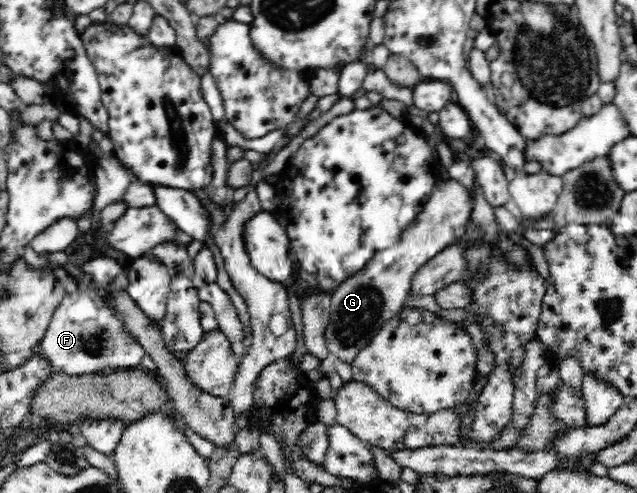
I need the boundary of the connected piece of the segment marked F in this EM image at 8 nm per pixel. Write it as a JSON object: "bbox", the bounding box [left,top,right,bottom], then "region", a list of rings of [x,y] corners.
{"bbox":[35,288,145,376],"region":[[[102,288],[80,289],[64,299],[63,303],[54,311],[52,319],[44,332],[43,338],[35,349],[37,355],[45,359],[54,373],[78,376],[96,374],[106,370],[139,368],[145,356],[142,346],[121,325],[121,319],[114,314],[112,308],[104,302]]]}

